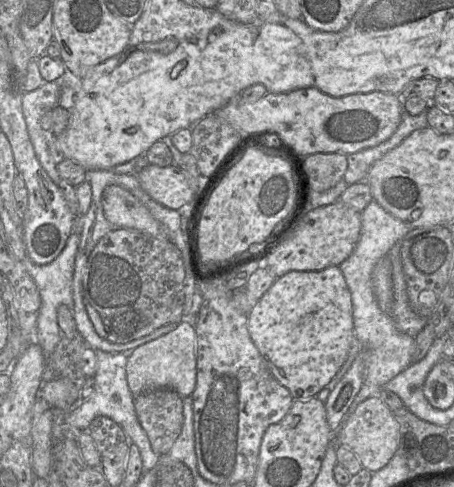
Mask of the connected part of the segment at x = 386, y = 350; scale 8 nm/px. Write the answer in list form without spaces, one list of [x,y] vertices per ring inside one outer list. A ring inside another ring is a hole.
[[[374,199],[362,211],[361,218],[359,240],[352,254],[339,265],[351,294],[354,334],[361,345],[362,359],[366,367],[365,380],[351,403],[346,417],[367,398],[378,395],[383,385],[409,367],[415,351],[415,339],[395,327],[391,316],[383,313],[379,308],[373,291],[375,266],[397,242],[408,234],[411,227],[385,210]]]

